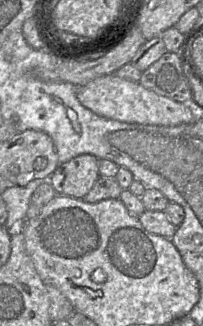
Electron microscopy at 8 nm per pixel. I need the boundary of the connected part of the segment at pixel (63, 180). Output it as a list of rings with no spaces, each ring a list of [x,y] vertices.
[[[82,154],[59,164],[50,182],[57,195],[83,199],[99,177],[99,160],[93,155]]]

